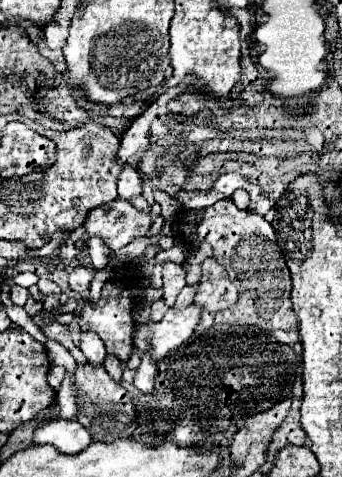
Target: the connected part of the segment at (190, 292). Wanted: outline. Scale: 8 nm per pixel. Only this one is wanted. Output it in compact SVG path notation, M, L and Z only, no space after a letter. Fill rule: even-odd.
M194 284L194 286L186 286L186 288L180 292L180 296L178 296L174 308L186 308L186 306L190 306L190 304L194 302L196 292L198 292L198 284Z

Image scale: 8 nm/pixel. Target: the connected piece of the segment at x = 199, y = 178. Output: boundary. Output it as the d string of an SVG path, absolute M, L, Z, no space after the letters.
M192 174L186 178L182 190L184 192L210 192L216 180L218 180L218 174L206 174L206 176Z

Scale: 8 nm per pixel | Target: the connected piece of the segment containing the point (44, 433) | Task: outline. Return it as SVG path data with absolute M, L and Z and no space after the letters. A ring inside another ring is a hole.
M64 418L42 422L34 430L32 440L38 446L52 444L56 450L64 454L78 454L92 442L88 430L78 420L64 420Z

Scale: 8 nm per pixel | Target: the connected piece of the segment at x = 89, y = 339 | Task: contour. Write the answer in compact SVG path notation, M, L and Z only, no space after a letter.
M82 332L80 334L80 350L84 352L84 356L92 364L102 364L104 356L106 356L106 348L104 348L100 336L94 332Z

